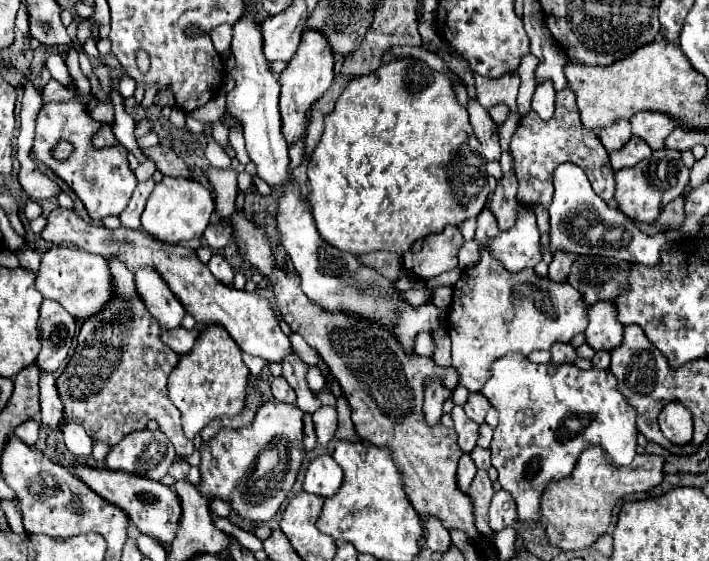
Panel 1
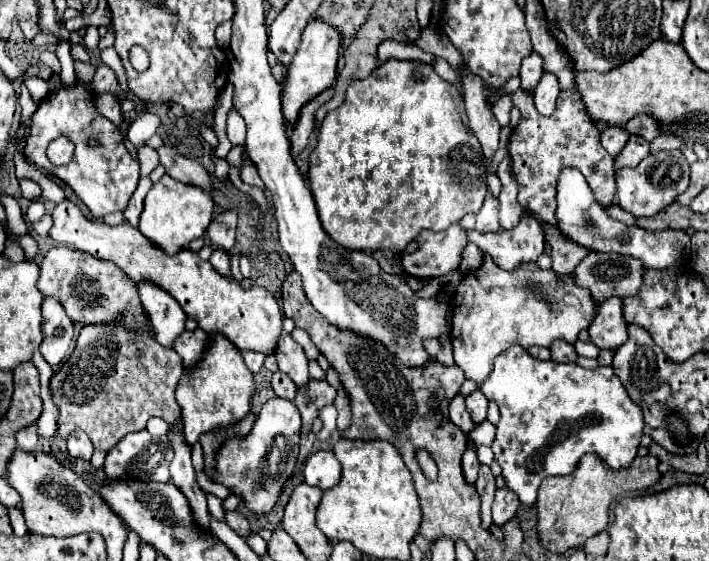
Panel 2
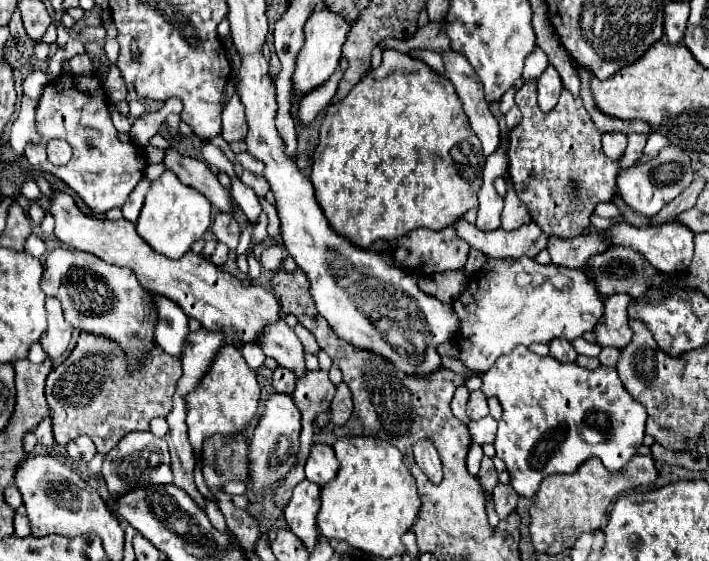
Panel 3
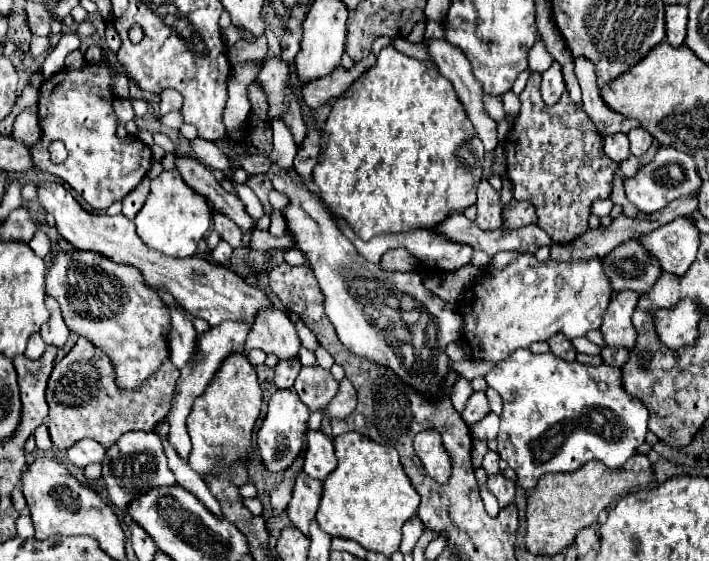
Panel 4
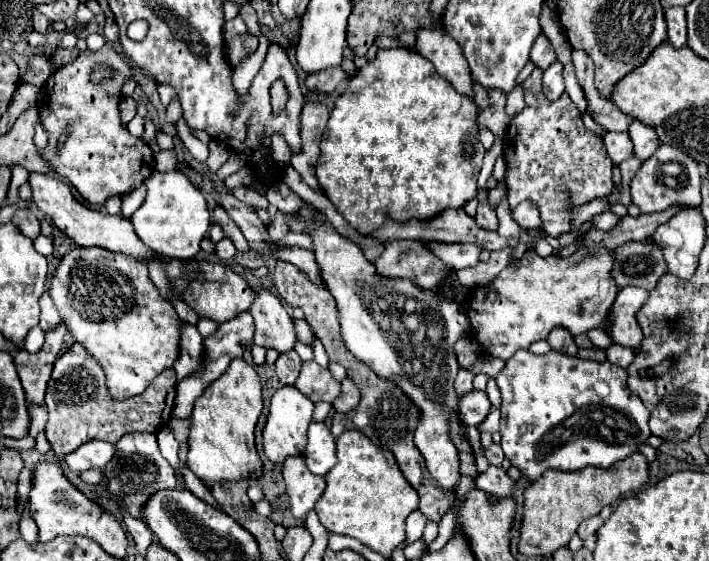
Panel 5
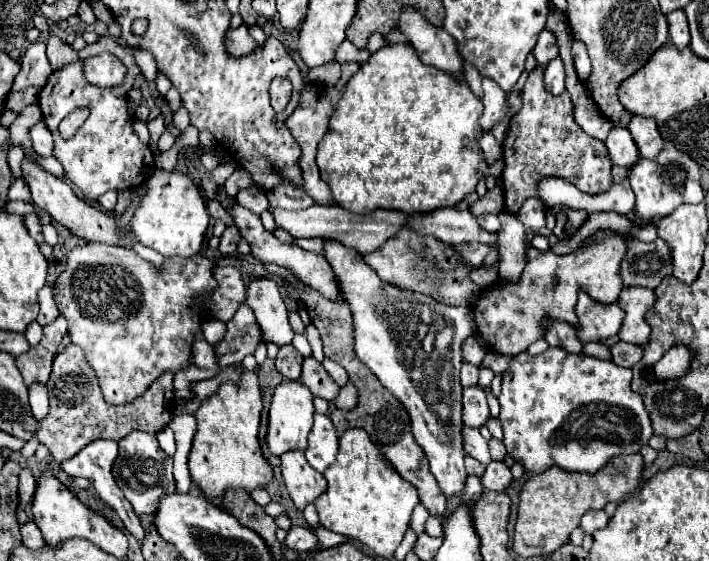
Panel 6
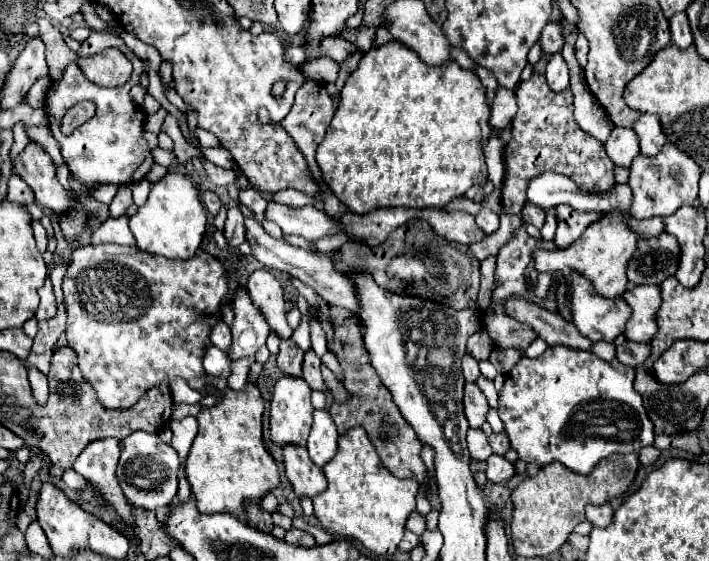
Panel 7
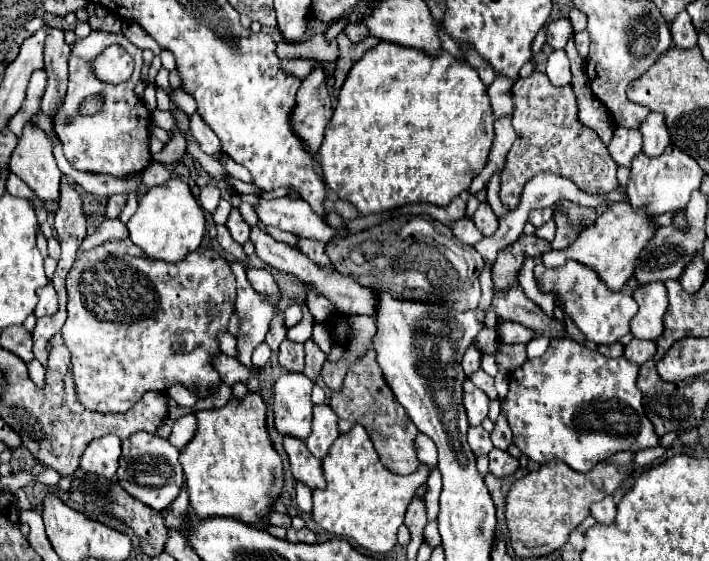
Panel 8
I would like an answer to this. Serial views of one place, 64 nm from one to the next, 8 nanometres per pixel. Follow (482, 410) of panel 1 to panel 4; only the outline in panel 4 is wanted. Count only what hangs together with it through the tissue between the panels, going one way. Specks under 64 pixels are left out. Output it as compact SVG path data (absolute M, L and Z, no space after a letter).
M474 392L470 398L468 398L468 404L462 412L462 420L472 426L476 424L478 420L482 420L486 414L490 412L488 408L488 400L486 400L486 394L484 392Z

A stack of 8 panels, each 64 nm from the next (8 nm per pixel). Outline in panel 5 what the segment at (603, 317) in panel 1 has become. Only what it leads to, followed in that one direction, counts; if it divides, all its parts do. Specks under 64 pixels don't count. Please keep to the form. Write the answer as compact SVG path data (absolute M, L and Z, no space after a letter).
M622 288L618 292L618 298L614 300L610 308L612 328L608 334L616 344L640 348L640 340L644 340L644 332L640 332L640 324L636 324L636 312L644 306L644 300L648 300L648 290L644 288Z

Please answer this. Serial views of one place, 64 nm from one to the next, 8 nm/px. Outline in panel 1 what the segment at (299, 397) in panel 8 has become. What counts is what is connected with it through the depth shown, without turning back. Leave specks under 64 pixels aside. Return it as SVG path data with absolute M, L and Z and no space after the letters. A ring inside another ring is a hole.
M268 400L256 412L254 424L242 430L220 430L208 444L200 448L202 462L202 482L196 488L210 500L220 498L228 500L242 518L250 520L272 520L280 508L280 504L290 494L290 488L296 480L304 458L304 444L302 444L302 412L296 404L284 404L278 400ZM272 444L278 448L278 466L276 472L256 472L258 460L264 450Z

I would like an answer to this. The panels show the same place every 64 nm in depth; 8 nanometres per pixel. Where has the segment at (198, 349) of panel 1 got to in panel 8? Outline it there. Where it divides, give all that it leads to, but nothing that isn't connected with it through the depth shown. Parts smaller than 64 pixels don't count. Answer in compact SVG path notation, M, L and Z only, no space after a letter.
M248 394L242 402L232 398L222 408L196 412L196 420L198 420L198 428L194 440L190 440L184 446L184 450L180 450L180 464L184 468L186 490L190 496L192 512L200 520L220 516L220 518L240 520L248 526L262 524L262 528L266 528L268 518L272 514L272 504L274 500L280 498L284 488L284 466L266 428L266 404L262 396Z

